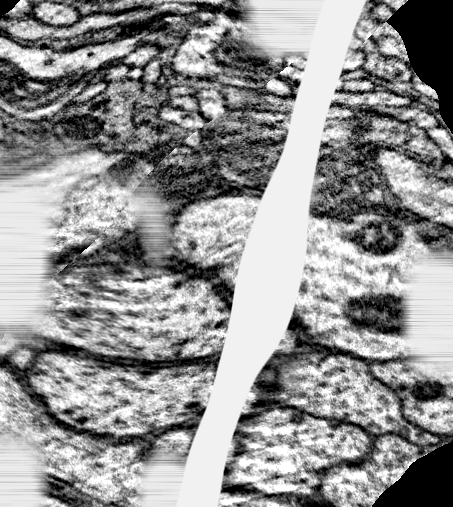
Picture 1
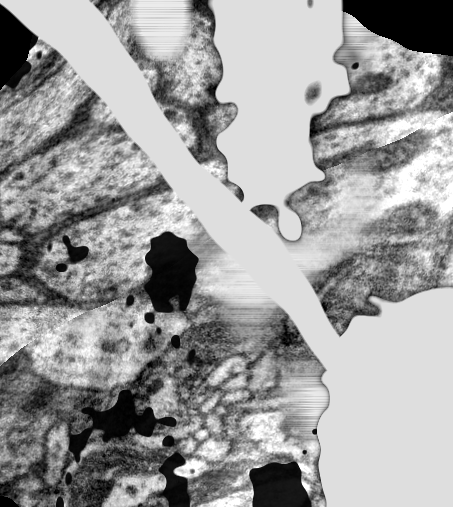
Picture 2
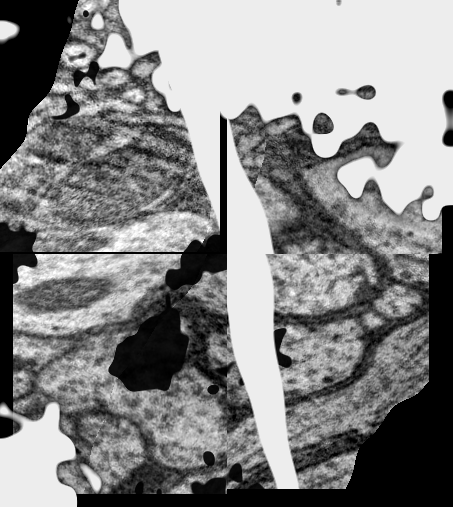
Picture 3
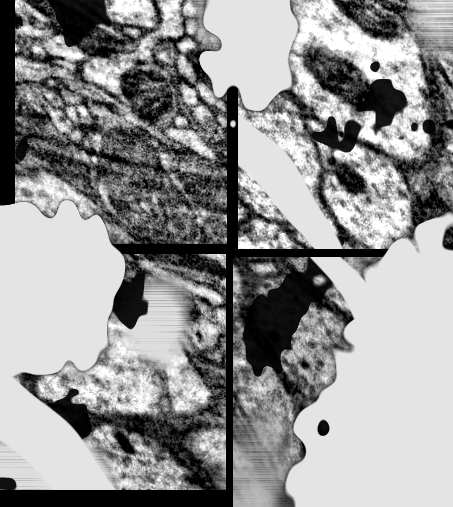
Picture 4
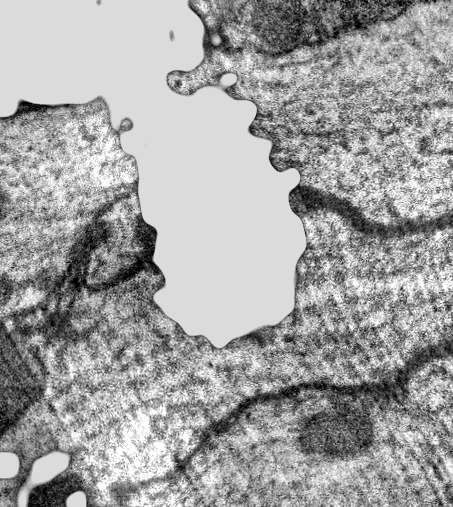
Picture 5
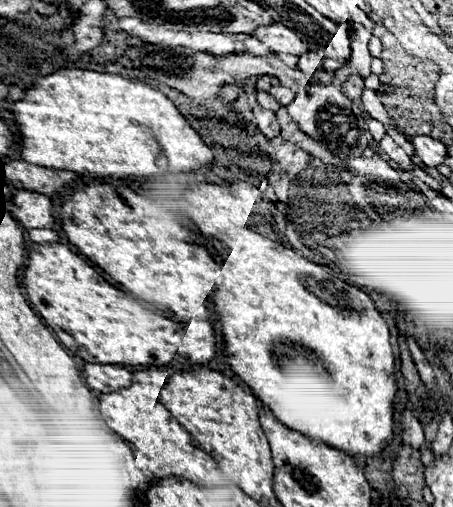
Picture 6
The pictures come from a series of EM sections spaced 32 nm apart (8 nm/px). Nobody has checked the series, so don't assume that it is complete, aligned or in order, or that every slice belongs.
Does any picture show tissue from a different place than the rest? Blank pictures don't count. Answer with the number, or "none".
5

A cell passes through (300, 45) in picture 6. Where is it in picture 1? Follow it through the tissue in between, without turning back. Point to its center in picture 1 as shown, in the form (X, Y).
(144, 53)

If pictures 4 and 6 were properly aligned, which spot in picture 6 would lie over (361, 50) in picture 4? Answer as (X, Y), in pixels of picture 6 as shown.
(333, 336)

